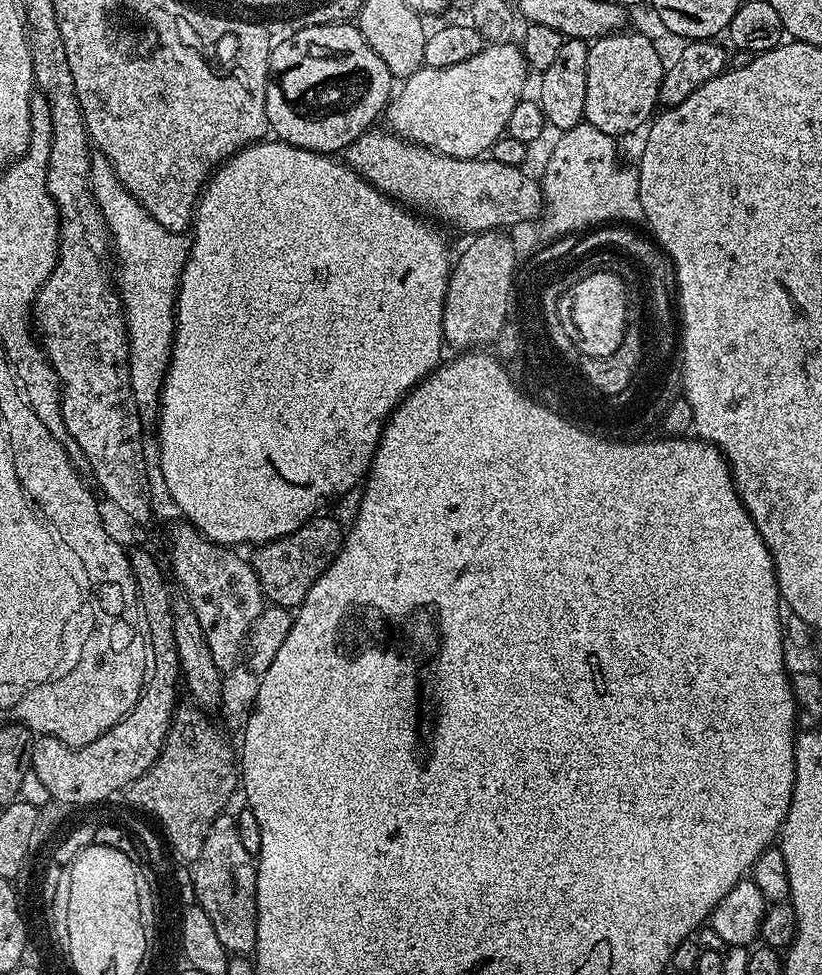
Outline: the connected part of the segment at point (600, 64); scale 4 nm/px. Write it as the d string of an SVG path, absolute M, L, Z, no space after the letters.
M628 31L612 32L601 40L591 41L588 44L588 57L586 58L586 110L584 111L584 120L590 126L602 130L602 134L610 134L617 138L623 138L627 132L636 132L640 127L641 131L653 119L660 104L660 87L666 67L666 60L660 57L660 52L652 45L650 37L643 36L640 32Z

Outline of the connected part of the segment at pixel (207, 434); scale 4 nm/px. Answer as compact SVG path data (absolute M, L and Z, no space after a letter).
M265 138L249 144L242 151L235 152L233 156L223 161L209 175L200 193L194 217L194 227L190 232L188 261L180 275L180 288L176 291L176 336L172 339L172 357L168 363L168 372L164 376L164 389L160 392L160 406L158 409L158 421L160 420L160 476L164 479L165 486L168 487L169 498L176 503L177 510L184 515L181 517L187 523L194 525L206 539L213 540L215 544L225 546L252 544L251 546L259 546L283 536L294 534L294 530L298 530L301 526L307 524L323 509L320 507L328 499L329 503L333 497L346 494L346 490L357 487L367 477L368 469L372 466L372 459L376 453L380 435L384 433L384 426L388 422L388 417L395 412L401 400L420 381L427 380L428 375L435 372L442 363L440 351L445 351L446 348L442 318L444 317L444 299L446 298L450 275L450 256L448 260L448 244L444 241L443 234L439 232L441 229L431 219L409 210L405 205L393 200L391 196L385 196L383 192L379 192L369 180L363 180L360 173L349 168L347 163L340 161L339 164L336 160L339 159L332 154L302 150L298 146L290 146L285 140Z

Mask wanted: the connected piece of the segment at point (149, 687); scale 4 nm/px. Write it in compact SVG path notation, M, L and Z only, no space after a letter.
M144 548L131 549L128 552L128 561L132 567L132 573L134 574L134 582L136 583L136 600L140 604L140 618L142 621L142 631L146 637L146 648L150 653L150 671L147 673L146 679L144 681L144 689L140 692L140 697L138 702L133 708L131 708L122 719L118 721L110 730L106 730L106 734L102 734L102 738L98 738L94 742L90 742L85 748L69 748L67 744L64 744L58 738L53 736L42 736L37 735L32 742L32 771L31 775L34 777L34 780L37 780L41 784L41 789L54 794L55 797L60 797L62 800L70 801L85 801L85 800L96 800L97 797L105 796L105 793L111 792L113 788L119 788L120 784L124 784L125 781L130 780L133 776L136 776L137 773L143 772L144 768L148 767L148 764L154 766L154 762L160 757L160 751L158 746L164 746L164 743L160 741L162 734L168 734L168 727L164 724L166 722L166 716L172 716L172 711L168 708L168 684L173 684L174 682L168 682L168 680L174 680L174 674L180 673L180 664L178 658L178 646L175 644L174 640L174 623L171 617L171 604L173 593L168 592L168 584L170 585L169 577L166 575L165 569L164 572L160 569L160 564L147 552Z

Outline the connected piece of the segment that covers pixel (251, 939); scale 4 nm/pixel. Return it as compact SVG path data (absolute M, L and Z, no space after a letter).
M228 812L214 824L202 850L198 866L198 894L212 916L224 949L233 955L249 955L257 942L257 874L255 857L243 849L236 820L228 820Z

